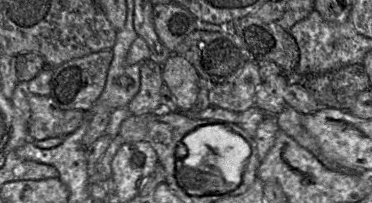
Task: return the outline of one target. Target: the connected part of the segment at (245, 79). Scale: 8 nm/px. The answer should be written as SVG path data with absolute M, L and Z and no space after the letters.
M248 60L234 80L216 84L209 91L210 106L241 113L255 106L255 93L262 81L258 63Z

